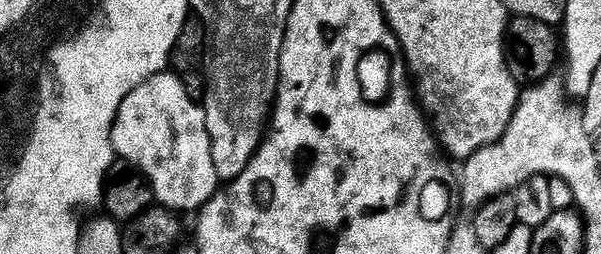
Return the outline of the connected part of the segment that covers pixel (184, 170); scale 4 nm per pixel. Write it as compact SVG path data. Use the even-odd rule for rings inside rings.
M173 71L151 73L147 75L143 81L131 84L130 88L123 92L122 101L114 110L114 119L109 122L108 125L108 143L113 147L115 154L117 154L119 158L123 157L128 164L135 165L135 167L146 176L146 181L150 184L151 191L154 192L155 199L153 200L157 202L159 206L165 206L167 209L173 211L183 211L182 209L191 209L191 211L197 210L209 197L215 196L216 188L214 189L214 185L217 186L219 184L216 171L212 167L210 140L208 139L206 124L204 123L204 117L202 115L202 107L195 98L193 101L190 97L193 97L191 90L187 89L186 86L182 84L177 73Z

